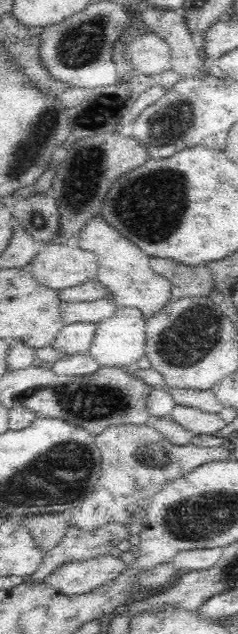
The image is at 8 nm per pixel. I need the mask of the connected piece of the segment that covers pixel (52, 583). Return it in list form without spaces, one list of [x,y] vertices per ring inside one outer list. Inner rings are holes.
[[[99,555],[85,561],[66,562],[45,578],[45,583],[65,596],[82,595],[114,581],[126,569],[120,557]]]

